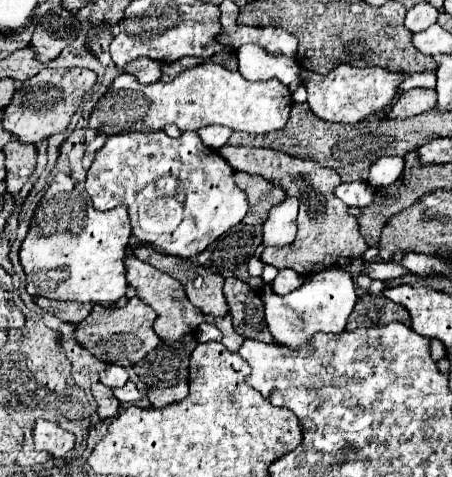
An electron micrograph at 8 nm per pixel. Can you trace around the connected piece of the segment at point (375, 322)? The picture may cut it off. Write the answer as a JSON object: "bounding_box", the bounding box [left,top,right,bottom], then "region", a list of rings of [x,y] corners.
{"bounding_box":[347,296,411,330],"region":[[[359,296],[353,314],[349,316],[347,330],[355,330],[361,326],[383,326],[389,322],[401,322],[411,326],[411,316],[405,306],[391,302],[385,296]]]}

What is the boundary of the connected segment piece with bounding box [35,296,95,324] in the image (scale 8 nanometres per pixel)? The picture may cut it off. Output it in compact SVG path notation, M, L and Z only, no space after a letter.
M37 296L35 302L39 304L39 308L43 312L51 312L57 318L71 322L71 324L83 322L95 306L95 304L81 304L81 302L57 302L57 300L49 300L49 298L43 298L43 296L41 298Z

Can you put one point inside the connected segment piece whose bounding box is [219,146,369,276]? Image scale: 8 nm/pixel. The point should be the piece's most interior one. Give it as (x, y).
(326, 228)

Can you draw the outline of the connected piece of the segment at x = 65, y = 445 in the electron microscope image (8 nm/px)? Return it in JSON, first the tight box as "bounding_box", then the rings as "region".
{"bounding_box":[33,420,75,458],"region":[[[49,420],[35,422],[33,438],[35,438],[35,450],[45,450],[55,458],[65,456],[75,444],[75,436],[71,432],[63,430],[59,424]]]}

